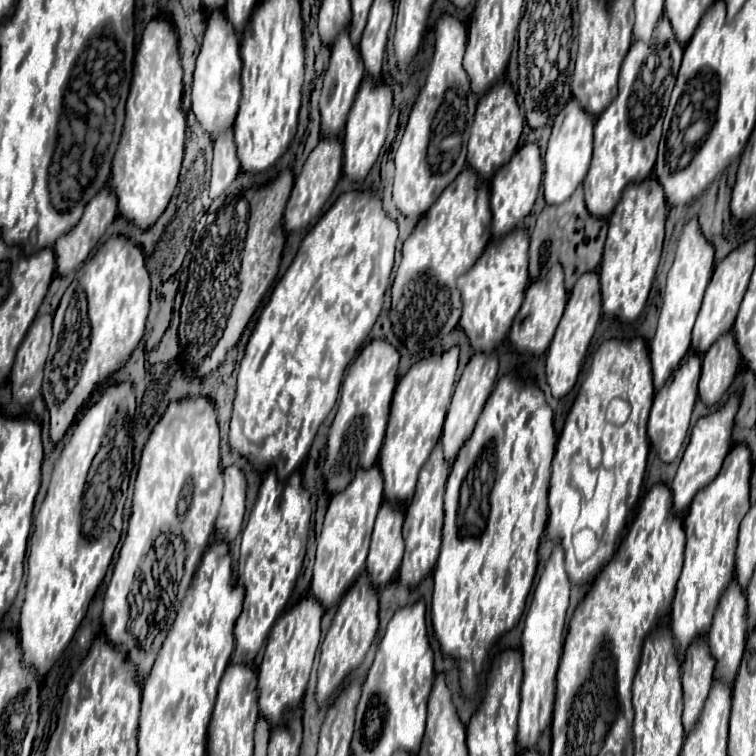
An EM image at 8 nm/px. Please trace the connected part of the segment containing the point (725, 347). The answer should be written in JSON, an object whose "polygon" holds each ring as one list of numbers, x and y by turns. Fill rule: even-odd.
{"polygon":[[724,334,702,358,700,376,700,400,710,408,722,400,730,384,734,382,740,366,740,352,736,348,734,334]]}

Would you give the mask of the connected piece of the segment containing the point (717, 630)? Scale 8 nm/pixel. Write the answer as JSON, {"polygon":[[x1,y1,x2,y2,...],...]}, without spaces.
{"polygon":[[736,580,730,582,728,590,720,598,720,604,716,608,714,622,712,622,712,628,708,634,708,644,710,644,710,654,716,660,714,678,718,682,734,684,742,656,744,656,744,646,746,646,746,596]]}

